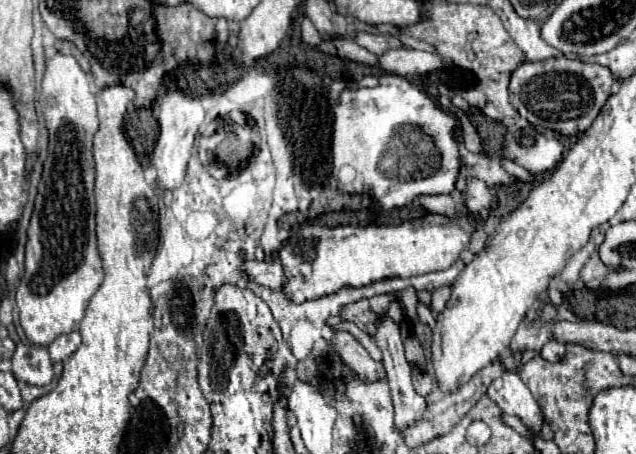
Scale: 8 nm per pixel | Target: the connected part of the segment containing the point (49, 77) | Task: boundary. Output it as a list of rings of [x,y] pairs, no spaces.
[[[53,55],[43,77],[39,105],[49,131],[49,149],[27,229],[25,275],[17,287],[21,327],[33,345],[49,345],[57,335],[79,329],[89,299],[103,281],[95,239],[95,165],[91,139],[99,127],[91,79],[71,55]]]

